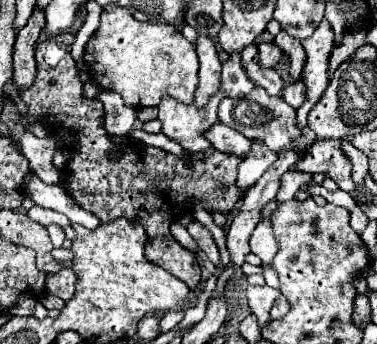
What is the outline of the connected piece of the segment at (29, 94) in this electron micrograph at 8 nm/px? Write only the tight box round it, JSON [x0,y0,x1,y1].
[21,34,245,290]

